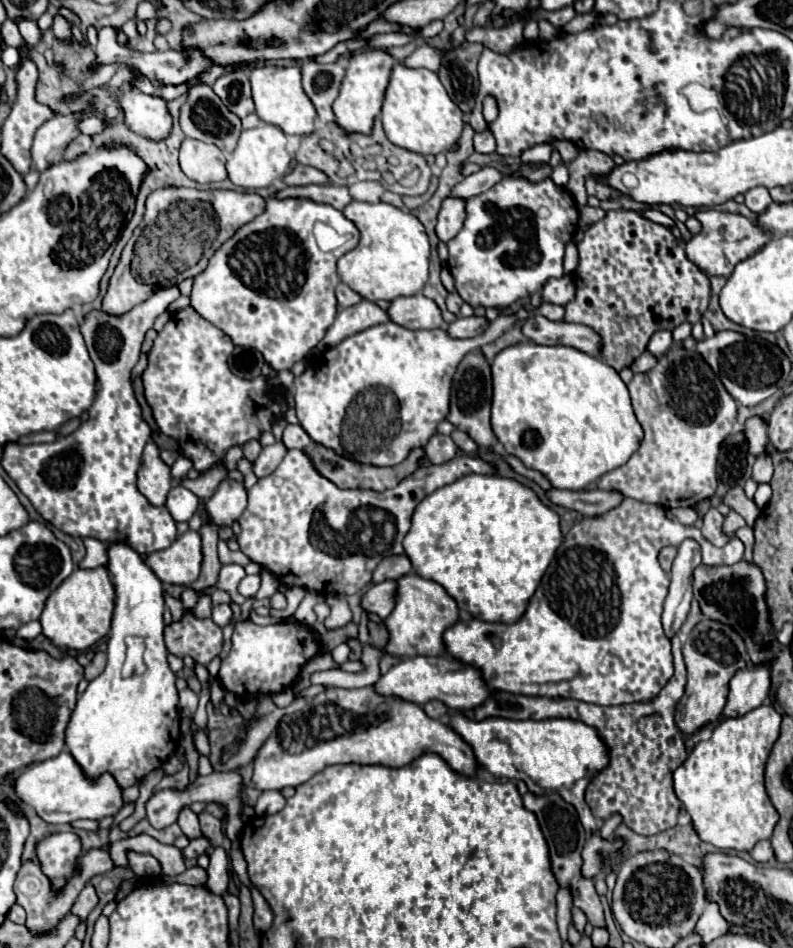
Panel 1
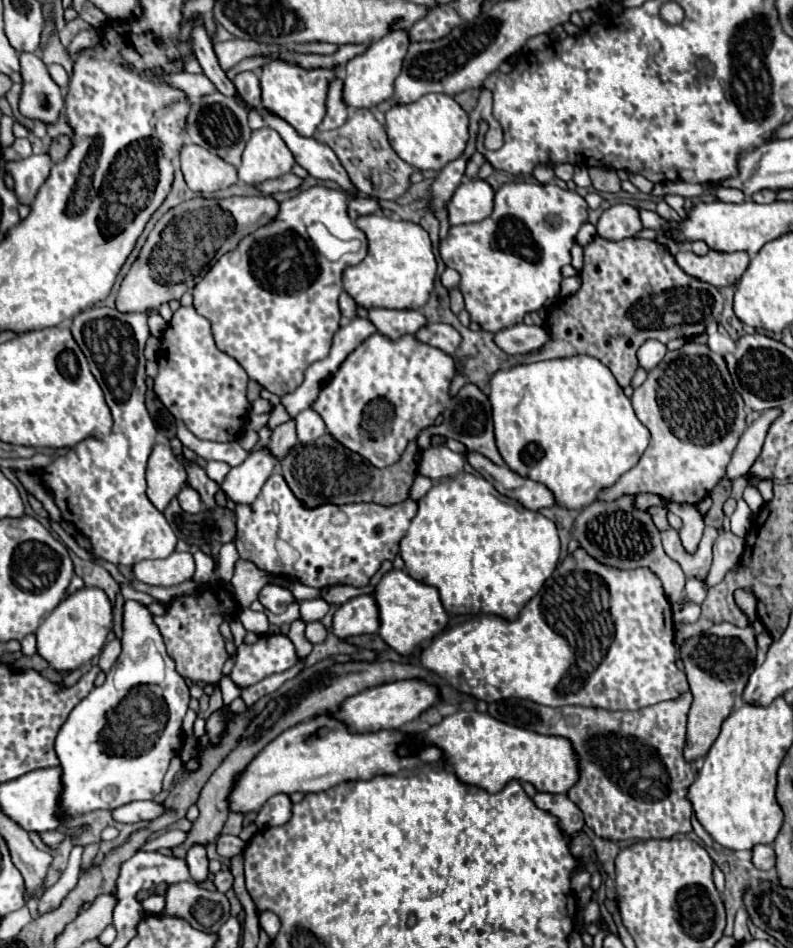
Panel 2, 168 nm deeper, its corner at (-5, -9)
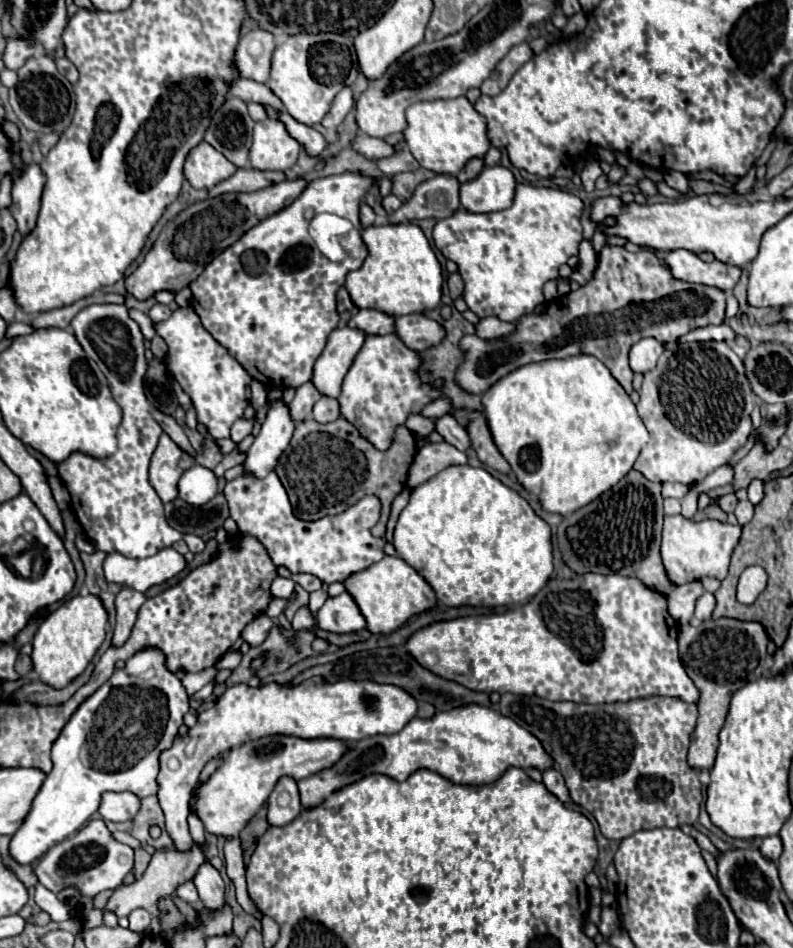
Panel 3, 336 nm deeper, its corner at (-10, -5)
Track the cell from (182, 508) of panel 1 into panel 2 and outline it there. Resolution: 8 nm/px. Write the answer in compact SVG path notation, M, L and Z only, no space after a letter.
M191 487L181 489L181 493L177 495L177 499L179 499L179 505L181 505L181 509L183 509L185 513L193 515L193 513L199 513L199 511L201 511L201 497L199 497L199 493L197 493L195 489L191 489Z

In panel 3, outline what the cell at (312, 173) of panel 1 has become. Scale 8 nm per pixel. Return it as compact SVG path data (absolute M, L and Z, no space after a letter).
M238 169L232 177L220 181L212 189L208 189L210 197L218 197L222 193L236 191L258 191L268 185L284 181L286 175L282 171L258 171L258 169Z

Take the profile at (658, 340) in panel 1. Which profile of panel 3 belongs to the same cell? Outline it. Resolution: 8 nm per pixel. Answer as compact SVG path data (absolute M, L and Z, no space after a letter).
M648 337L648 339L640 339L636 345L632 345L630 349L630 369L634 373L646 373L652 371L656 367L656 361L660 357L660 353L664 351L662 343L658 343L656 339Z

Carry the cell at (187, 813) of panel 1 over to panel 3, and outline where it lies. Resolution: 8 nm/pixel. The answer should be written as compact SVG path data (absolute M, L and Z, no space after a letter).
M204 863L198 869L198 873L194 877L194 885L198 889L198 895L200 895L200 901L202 901L204 909L218 911L218 909L226 907L224 881L222 881L220 873L210 863Z

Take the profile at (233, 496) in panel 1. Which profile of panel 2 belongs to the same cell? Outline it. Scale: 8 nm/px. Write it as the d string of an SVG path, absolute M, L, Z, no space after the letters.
M255 449L249 453L245 463L233 467L221 483L223 493L237 505L251 505L259 495L263 483L273 473L277 461L267 449Z

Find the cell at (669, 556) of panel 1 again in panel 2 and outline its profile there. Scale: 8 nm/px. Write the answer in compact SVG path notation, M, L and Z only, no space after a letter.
M631 495L621 497L613 503L595 501L589 507L585 507L575 521L575 539L579 539L579 545L587 549L587 553L591 553L597 561L603 561L605 565L615 565L619 569L649 567L663 581L663 589L669 601L683 599L685 573L681 565L667 557L667 553L661 549L661 537L651 517L647 517L645 511L633 507Z

